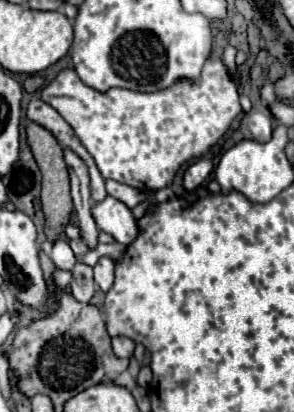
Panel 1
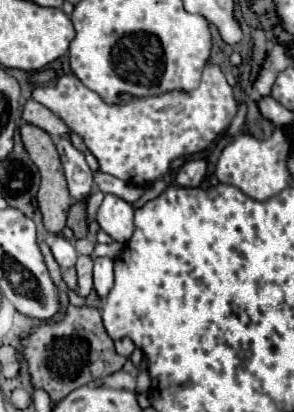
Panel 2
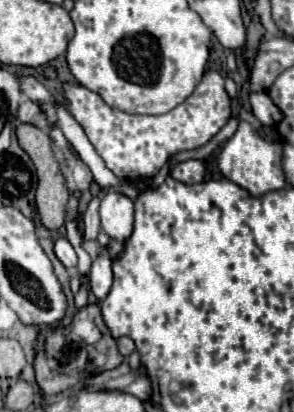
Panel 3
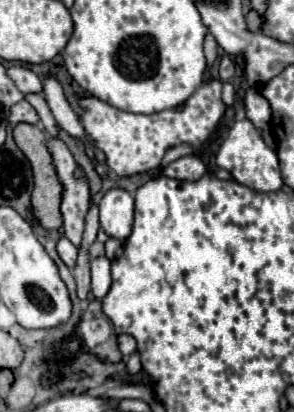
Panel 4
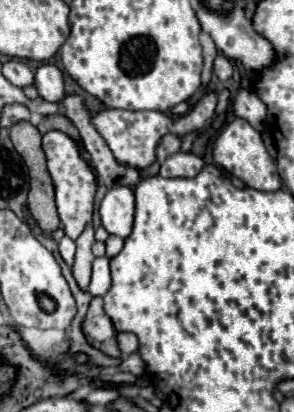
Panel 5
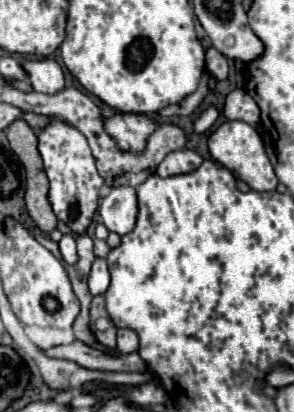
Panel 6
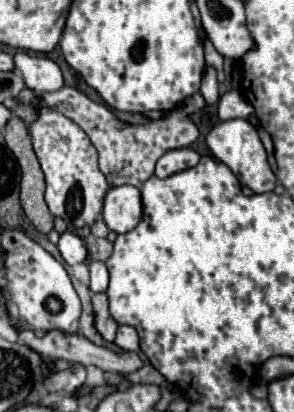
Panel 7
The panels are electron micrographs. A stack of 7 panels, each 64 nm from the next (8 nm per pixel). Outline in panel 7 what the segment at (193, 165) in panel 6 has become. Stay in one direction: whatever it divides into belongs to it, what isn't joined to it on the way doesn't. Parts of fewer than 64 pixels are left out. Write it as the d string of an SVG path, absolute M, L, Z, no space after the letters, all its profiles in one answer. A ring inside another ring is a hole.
M178 148L178 150L168 150L156 164L156 176L158 178L168 178L176 172L194 168L200 162L200 154L190 150L190 148Z

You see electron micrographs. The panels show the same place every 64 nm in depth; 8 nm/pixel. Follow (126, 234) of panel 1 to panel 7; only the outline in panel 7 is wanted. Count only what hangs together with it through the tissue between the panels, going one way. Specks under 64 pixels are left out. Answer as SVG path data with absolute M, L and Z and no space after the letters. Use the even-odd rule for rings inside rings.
M116 186L104 196L104 222L116 234L130 232L142 218L142 200L136 186Z

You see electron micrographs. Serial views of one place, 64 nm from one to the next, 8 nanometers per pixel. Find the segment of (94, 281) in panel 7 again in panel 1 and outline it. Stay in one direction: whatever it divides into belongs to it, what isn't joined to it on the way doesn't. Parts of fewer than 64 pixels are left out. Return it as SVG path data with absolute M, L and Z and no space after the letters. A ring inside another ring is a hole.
M106 256L100 258L98 264L94 266L94 280L96 280L96 284L98 284L98 288L102 292L108 292L112 288L112 284L114 284L114 268L116 268L114 260L106 258Z

